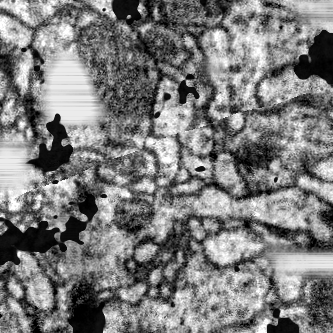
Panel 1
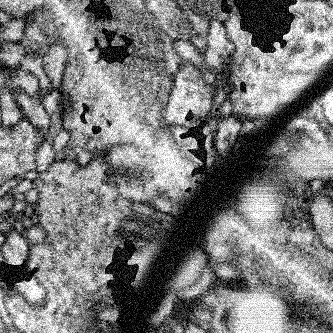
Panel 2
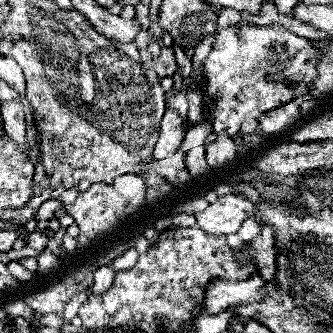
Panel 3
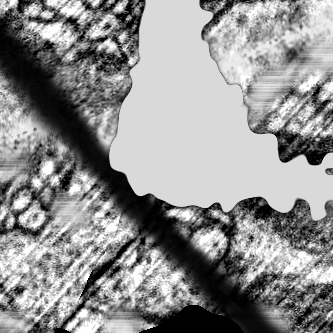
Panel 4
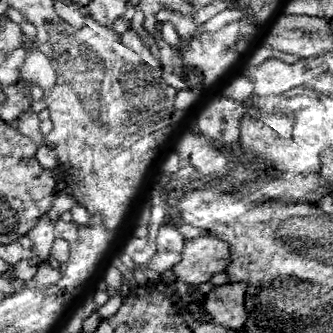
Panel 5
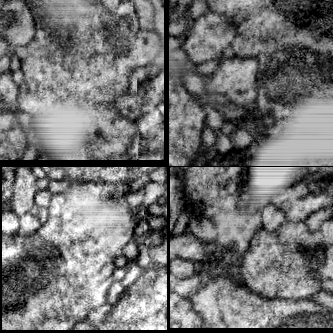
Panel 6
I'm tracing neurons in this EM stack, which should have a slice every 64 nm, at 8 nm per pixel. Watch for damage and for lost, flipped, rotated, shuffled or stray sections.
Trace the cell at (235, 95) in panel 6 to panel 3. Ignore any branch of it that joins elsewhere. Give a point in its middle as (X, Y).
(262, 255)

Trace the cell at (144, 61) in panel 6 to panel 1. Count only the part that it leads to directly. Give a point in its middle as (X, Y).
(174, 110)

